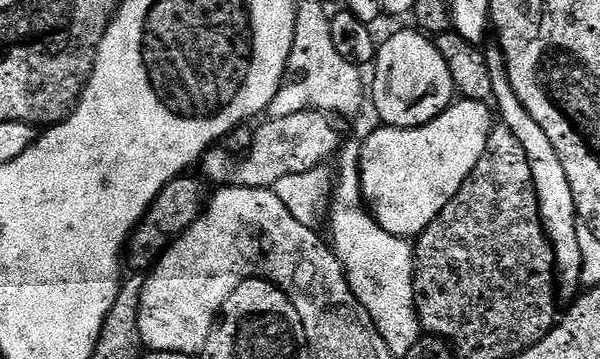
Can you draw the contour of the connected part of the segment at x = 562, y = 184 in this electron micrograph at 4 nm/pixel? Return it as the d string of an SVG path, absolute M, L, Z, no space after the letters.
M498 46L486 49L489 62L489 78L493 78L493 94L491 100L497 109L502 127L513 130L517 142L529 157L529 170L533 170L533 182L539 199L539 213L543 219L543 233L549 238L553 258L555 259L555 287L560 301L571 302L581 292L581 241L577 239L577 226L581 223L579 211L573 202L573 189L569 186L569 177L565 175L565 166L561 166L561 158L557 158L557 150L553 150L553 142L545 135L545 130L533 122L533 116L525 106L521 106L521 98L513 90L507 73L507 63L503 51Z

